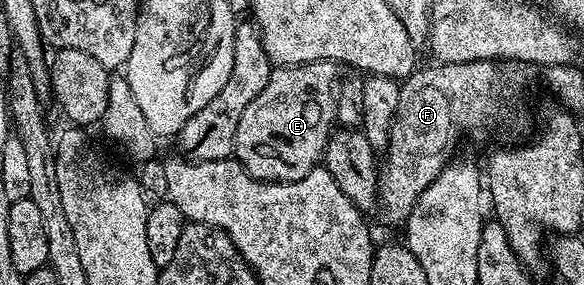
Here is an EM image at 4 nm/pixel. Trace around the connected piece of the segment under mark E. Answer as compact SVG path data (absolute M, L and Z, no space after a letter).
M330 60L271 69L267 86L240 116L234 139L235 159L250 176L274 183L298 181L321 163L337 121L339 78L339 67Z

